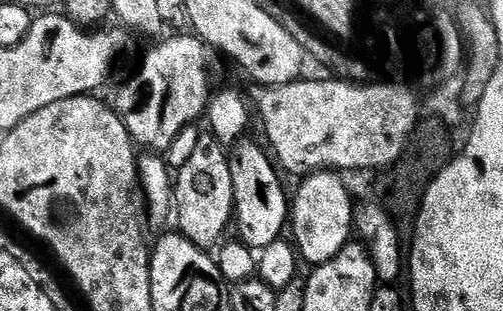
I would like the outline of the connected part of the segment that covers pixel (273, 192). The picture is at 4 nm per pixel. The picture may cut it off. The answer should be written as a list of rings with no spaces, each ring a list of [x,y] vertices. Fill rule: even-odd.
[[[242,139],[228,150],[236,236],[241,244],[254,251],[266,249],[271,247],[271,243],[282,240],[284,233],[281,232],[286,232],[290,224],[290,194],[285,194],[281,186],[282,174],[278,166],[271,160],[270,154],[262,149],[255,142]]]

